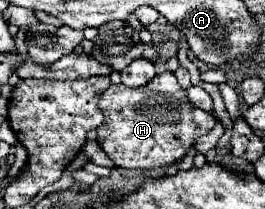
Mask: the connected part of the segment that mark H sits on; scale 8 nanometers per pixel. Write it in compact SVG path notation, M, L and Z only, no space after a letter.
M172 72L158 74L142 88L112 84L100 96L100 108L106 120L98 128L98 144L112 158L112 162L122 168L150 170L174 164L182 160L188 148L192 148L196 140L210 132L216 124L212 112L198 110L190 104L186 90L176 82Z

